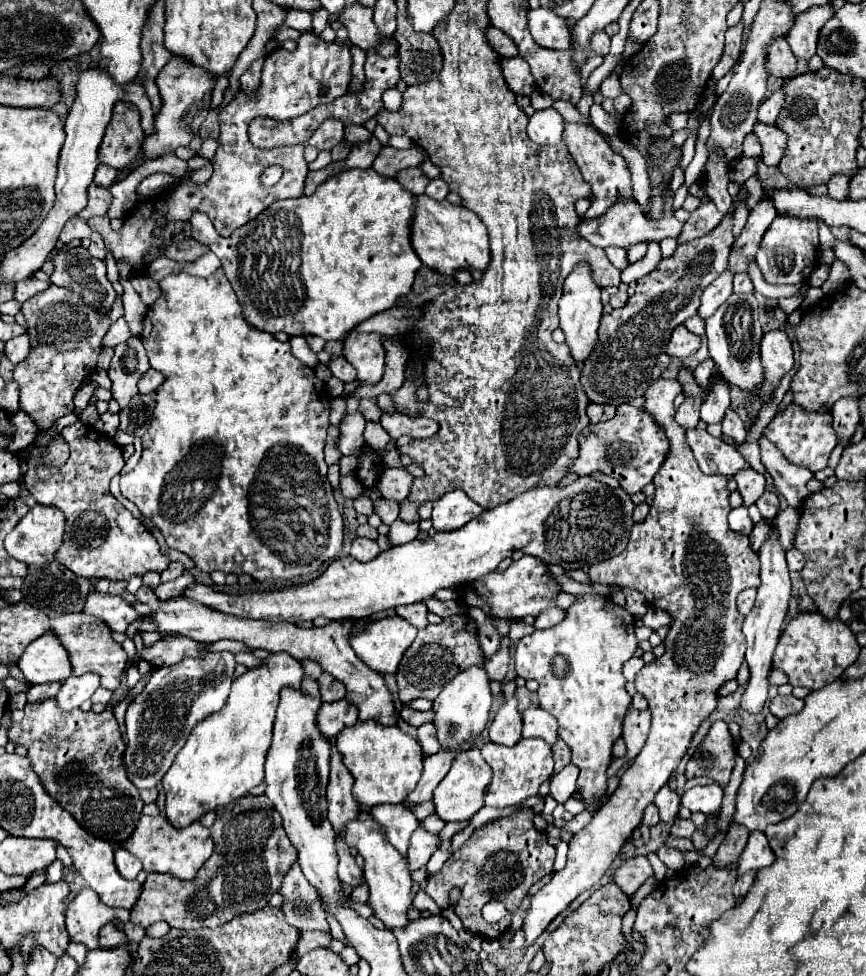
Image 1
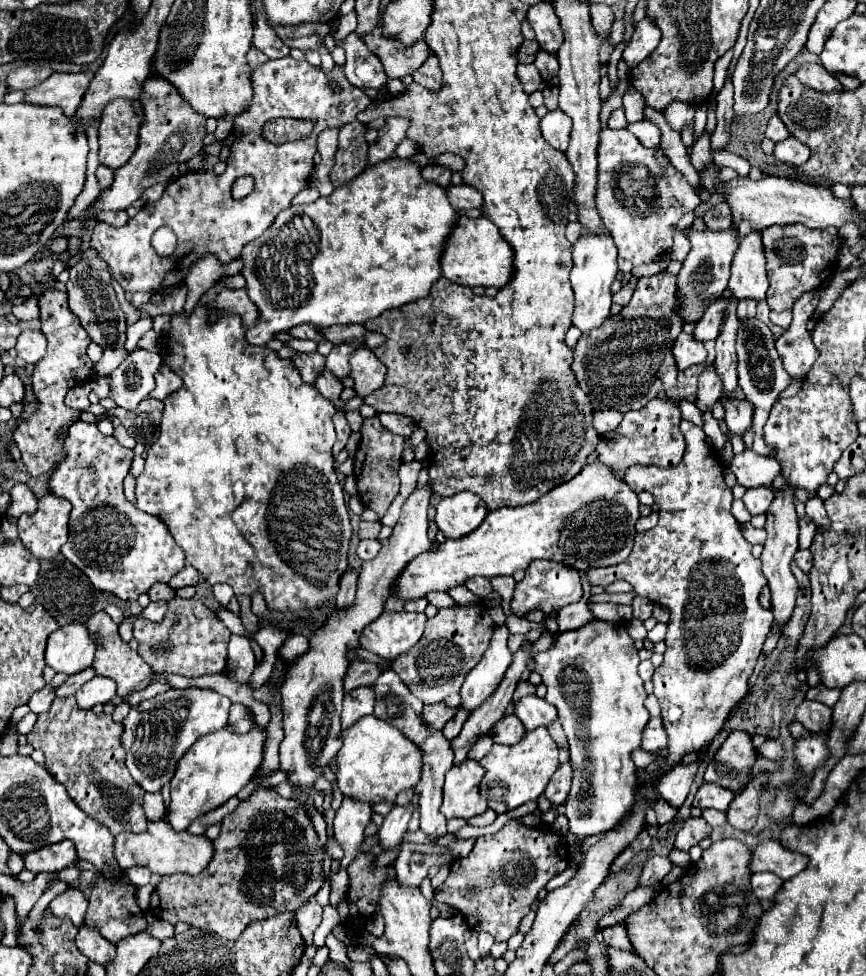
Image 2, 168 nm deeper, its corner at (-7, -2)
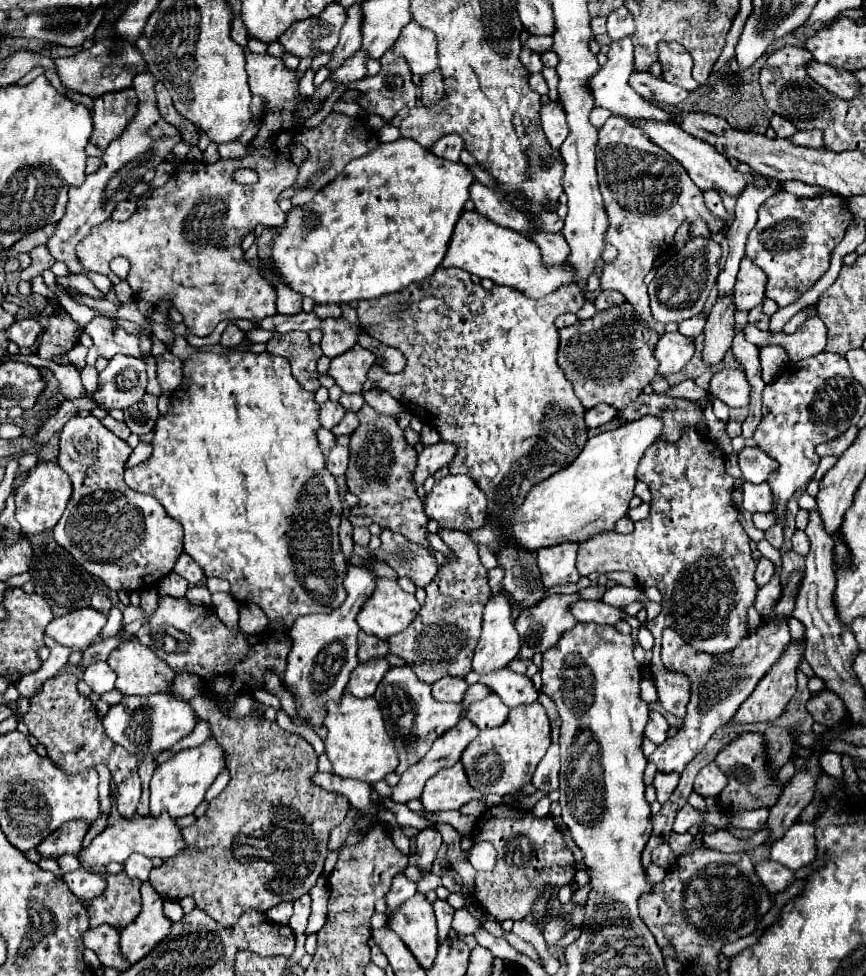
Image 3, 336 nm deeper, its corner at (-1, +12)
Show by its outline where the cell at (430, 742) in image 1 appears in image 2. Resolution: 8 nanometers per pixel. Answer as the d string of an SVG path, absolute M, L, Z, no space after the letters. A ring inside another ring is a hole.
M458 710L456 712L456 716L444 726L444 730L442 730L442 734L448 738L448 740L452 740L458 732L460 732L460 728L462 728L462 724L466 722L466 716L468 716L468 712L462 712L462 710Z

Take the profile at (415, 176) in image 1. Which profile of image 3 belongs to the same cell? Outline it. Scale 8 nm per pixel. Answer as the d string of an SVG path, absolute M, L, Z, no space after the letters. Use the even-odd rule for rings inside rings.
M446 134L442 136L432 148L430 148L436 156L450 160L450 162L458 162L460 160L460 152L464 150L464 140L458 134Z

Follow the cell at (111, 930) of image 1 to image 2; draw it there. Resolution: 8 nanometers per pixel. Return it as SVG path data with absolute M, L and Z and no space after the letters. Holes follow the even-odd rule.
M106 870L104 876L100 876L96 886L92 888L86 914L90 914L90 918L88 918L90 926L96 926L106 940L116 944L126 936L134 936L134 934L142 932L146 928L146 918L144 918L144 912L136 904L136 898L134 898L136 888L130 884L130 880L126 880L126 876L122 876L118 882L112 882L110 872L112 870Z

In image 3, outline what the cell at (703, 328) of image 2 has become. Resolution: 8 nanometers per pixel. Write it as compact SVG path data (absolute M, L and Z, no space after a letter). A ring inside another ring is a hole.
M698 314L696 318L690 318L690 320L680 322L678 332L684 334L684 336L690 336L690 338L696 338L696 336L702 334L702 330L704 330L704 322L706 322L706 318L704 318L702 314Z

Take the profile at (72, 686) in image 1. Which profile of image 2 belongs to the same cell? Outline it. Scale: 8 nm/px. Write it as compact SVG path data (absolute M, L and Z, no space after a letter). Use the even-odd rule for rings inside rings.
M94 676L92 680L88 680L78 692L76 692L76 704L82 710L88 710L96 704L106 704L108 700L112 700L116 694L116 684L110 678L102 678L102 676Z

